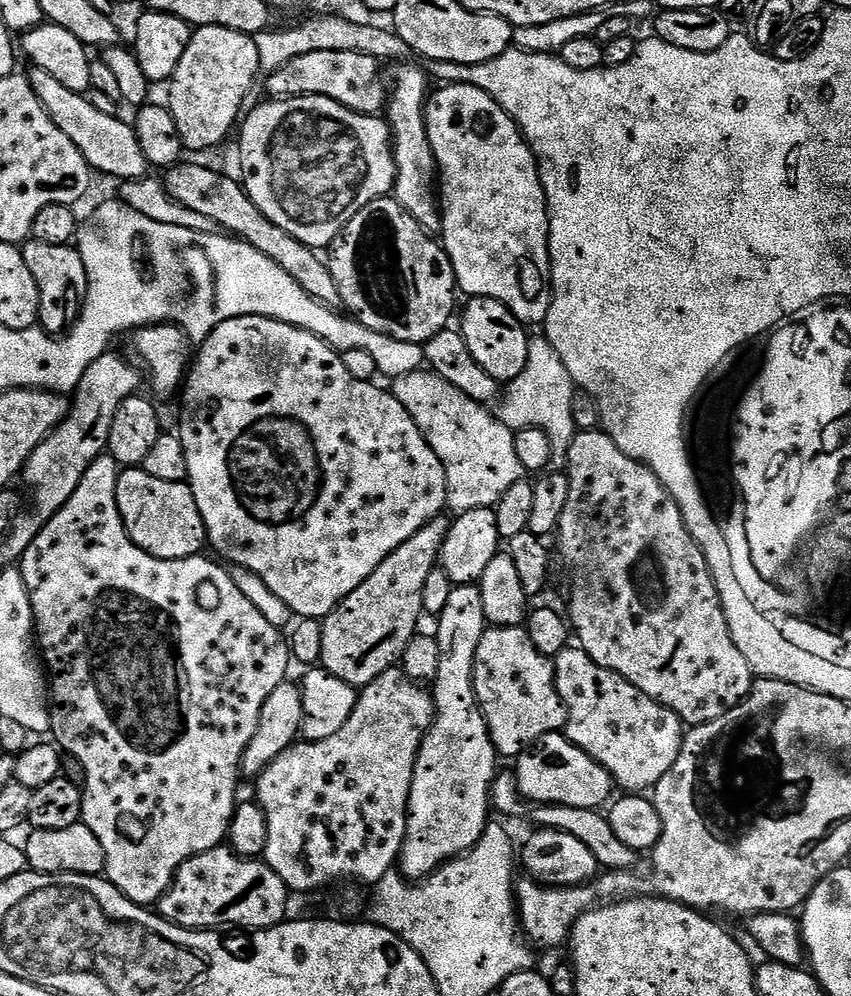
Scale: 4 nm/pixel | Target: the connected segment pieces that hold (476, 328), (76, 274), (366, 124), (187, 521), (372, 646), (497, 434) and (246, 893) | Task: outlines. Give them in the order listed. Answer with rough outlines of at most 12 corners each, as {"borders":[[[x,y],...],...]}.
{"borders":[[[472,298],[458,328],[501,382],[526,370],[529,329],[502,302]],[[29,239],[39,327],[59,338],[88,289],[79,251]],[[321,96],[239,125],[244,191],[327,249],[395,189],[392,129]],[[128,466],[116,501],[128,537],[154,558],[205,551],[187,483]],[[447,519],[324,617],[320,664],[362,690],[417,635]],[[435,372],[391,381],[446,470],[447,507],[525,477],[515,431]],[[221,846],[190,858],[158,902],[182,928],[263,930],[289,888]]]}

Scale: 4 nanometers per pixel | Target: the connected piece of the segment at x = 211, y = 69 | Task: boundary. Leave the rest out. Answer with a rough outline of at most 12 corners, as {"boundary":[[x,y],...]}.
{"boundary":[[193,31],[166,106],[189,153],[237,127],[260,75],[249,33]]}

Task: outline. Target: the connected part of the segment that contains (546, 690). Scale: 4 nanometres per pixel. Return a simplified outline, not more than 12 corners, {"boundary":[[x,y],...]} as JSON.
{"boundary":[[485,627],[472,681],[501,757],[568,723],[527,627]]}

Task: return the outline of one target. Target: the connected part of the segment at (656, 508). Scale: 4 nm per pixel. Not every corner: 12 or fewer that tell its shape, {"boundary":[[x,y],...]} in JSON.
{"boundary":[[577,431],[558,521],[579,647],[685,725],[752,667],[675,498]]}

